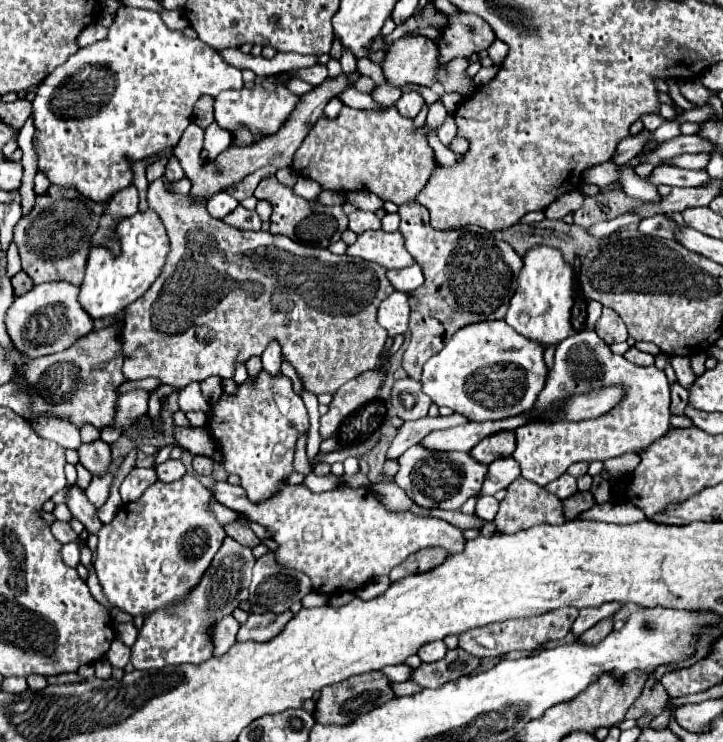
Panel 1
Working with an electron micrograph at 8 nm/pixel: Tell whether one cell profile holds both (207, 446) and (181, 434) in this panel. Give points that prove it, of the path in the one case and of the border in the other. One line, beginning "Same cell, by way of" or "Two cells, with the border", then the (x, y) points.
Same cell, by way of (194, 444)

